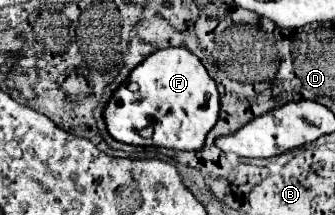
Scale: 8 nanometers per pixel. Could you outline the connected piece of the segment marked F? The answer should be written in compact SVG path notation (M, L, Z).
M185 48L157 50L131 70L129 80L139 84L137 92L115 90L103 110L107 132L115 140L175 150L203 148L205 136L219 116L219 92L197 56Z

